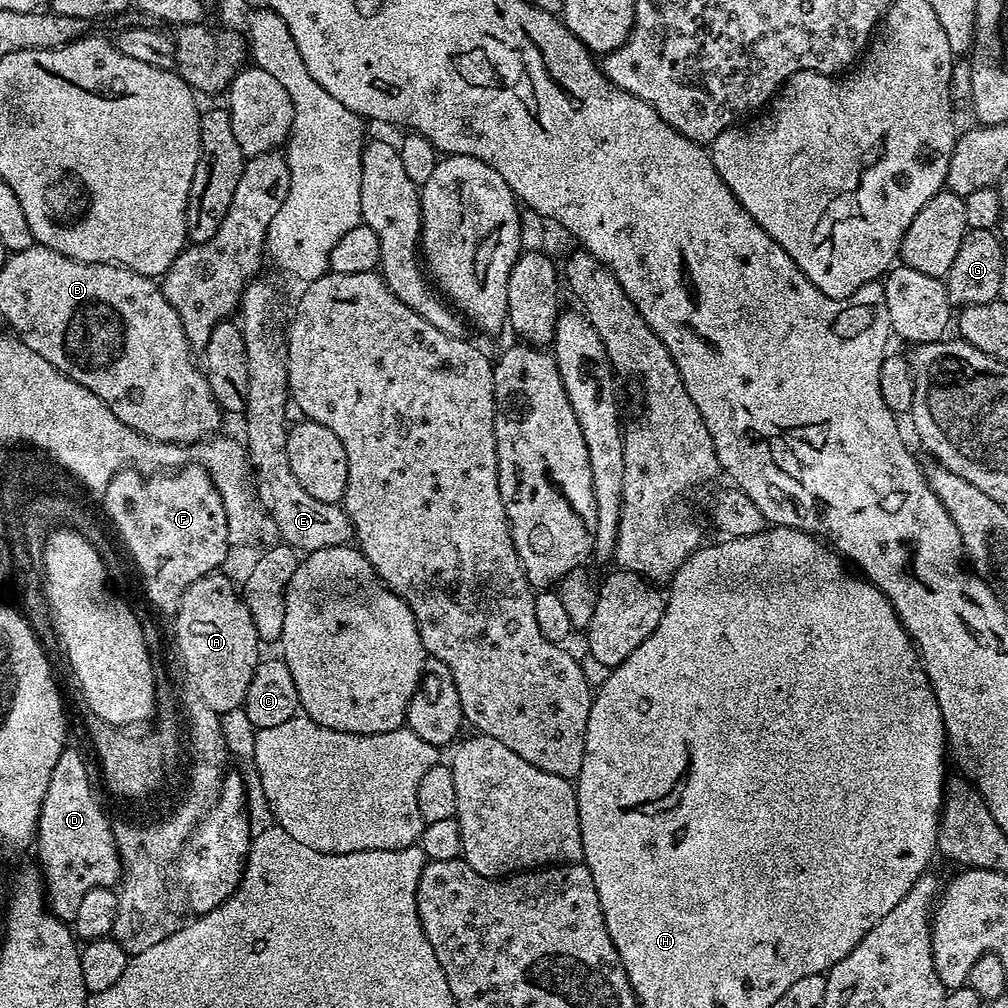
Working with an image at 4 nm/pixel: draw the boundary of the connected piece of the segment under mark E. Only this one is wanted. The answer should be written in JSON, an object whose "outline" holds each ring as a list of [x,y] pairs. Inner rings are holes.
{"outline":[[[253,278],[249,280],[244,288],[244,293],[240,299],[238,309],[238,323],[244,329],[244,341],[246,342],[246,370],[248,371],[248,385],[246,386],[246,406],[242,413],[244,419],[244,432],[248,435],[246,439],[246,451],[248,454],[248,462],[251,471],[254,473],[254,491],[260,505],[268,512],[268,516],[274,522],[276,527],[276,535],[283,543],[290,545],[296,549],[297,553],[307,554],[314,550],[322,550],[323,548],[333,548],[339,544],[348,544],[353,539],[352,522],[347,514],[344,513],[340,504],[327,504],[326,502],[318,502],[318,498],[310,498],[310,494],[306,494],[306,490],[302,490],[302,486],[298,486],[298,478],[294,478],[294,474],[290,470],[290,454],[286,454],[286,442],[288,441],[288,429],[290,427],[290,419],[288,420],[288,408],[290,409],[290,393],[288,390],[288,346],[286,336],[283,331],[276,329],[276,307],[280,304],[280,296],[276,293],[276,288],[268,280],[260,280],[261,278]]]}

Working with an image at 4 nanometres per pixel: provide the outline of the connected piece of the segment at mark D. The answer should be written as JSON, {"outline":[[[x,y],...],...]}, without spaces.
{"outline":[[[65,747],[58,758],[58,766],[54,766],[54,774],[50,774],[50,786],[34,837],[50,911],[65,922],[75,921],[82,894],[95,888],[112,888],[122,876],[122,861],[116,851],[109,817],[104,817],[92,793],[88,768],[79,750],[72,747]]]}

